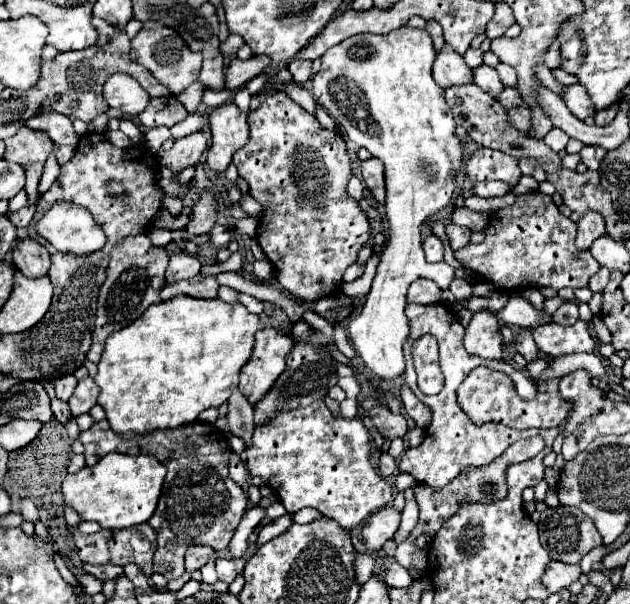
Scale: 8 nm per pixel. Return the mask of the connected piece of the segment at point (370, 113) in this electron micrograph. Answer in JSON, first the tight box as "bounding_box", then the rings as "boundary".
{"bounding_box":[312,27,464,381],"boundary":[[[400,27],[388,35],[354,35],[342,43],[330,47],[322,55],[322,67],[312,79],[314,99],[324,105],[338,129],[352,139],[358,147],[364,147],[372,157],[384,163],[386,175],[386,217],[390,223],[388,241],[380,253],[380,265],[368,293],[362,311],[348,321],[348,333],[352,347],[364,361],[366,369],[378,381],[394,381],[404,373],[404,353],[402,345],[410,333],[406,325],[406,291],[412,281],[426,277],[446,289],[454,279],[454,269],[448,263],[428,263],[422,251],[420,225],[440,209],[448,207],[456,191],[456,171],[462,167],[464,145],[456,137],[456,121],[452,109],[444,101],[444,89],[432,79],[432,63],[436,51],[432,47],[430,35],[424,29]]]}

